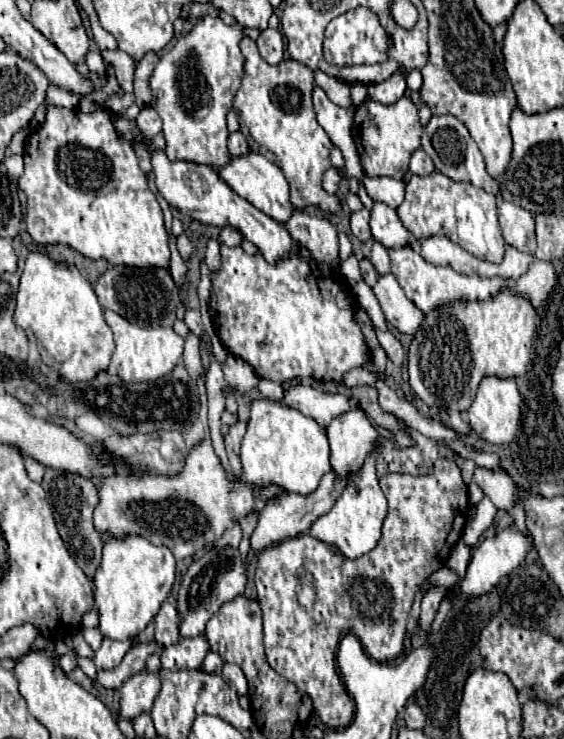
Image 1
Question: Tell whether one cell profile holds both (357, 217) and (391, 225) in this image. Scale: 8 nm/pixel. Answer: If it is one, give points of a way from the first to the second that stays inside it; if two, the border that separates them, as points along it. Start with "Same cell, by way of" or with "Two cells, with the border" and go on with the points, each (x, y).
Two cells, with the border (370, 210), (371, 219), (369, 224), (373, 235), (372, 240)

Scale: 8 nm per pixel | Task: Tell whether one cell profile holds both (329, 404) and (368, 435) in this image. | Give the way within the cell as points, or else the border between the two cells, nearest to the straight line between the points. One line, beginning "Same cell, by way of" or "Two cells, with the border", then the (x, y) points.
Two cells, with the border (325, 428), (334, 417), (338, 417), (338, 415), (342, 415), (342, 413), (350, 409), (359, 408)

